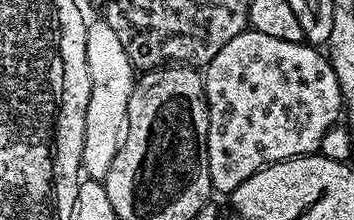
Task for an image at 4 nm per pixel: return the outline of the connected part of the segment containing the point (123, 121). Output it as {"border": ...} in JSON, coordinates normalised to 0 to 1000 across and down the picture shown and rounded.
{"border":[[[299,82],[257,86],[246,114],[246,164],[240,168],[240,259],[251,295],[251,477],[240,495],[240,641],[234,645],[234,691],[229,695],[229,777],[249,814],[294,818],[308,786],[308,750],[319,750],[319,714],[331,714],[331,677],[342,677],[347,655],[347,600],[359,586],[359,518],[364,514],[364,441],[381,400],[381,364],[387,355],[387,309],[364,277],[364,241],[353,241],[353,205],[342,205],[342,182],[331,173],[331,150],[319,150],[319,114],[308,114]]]}

